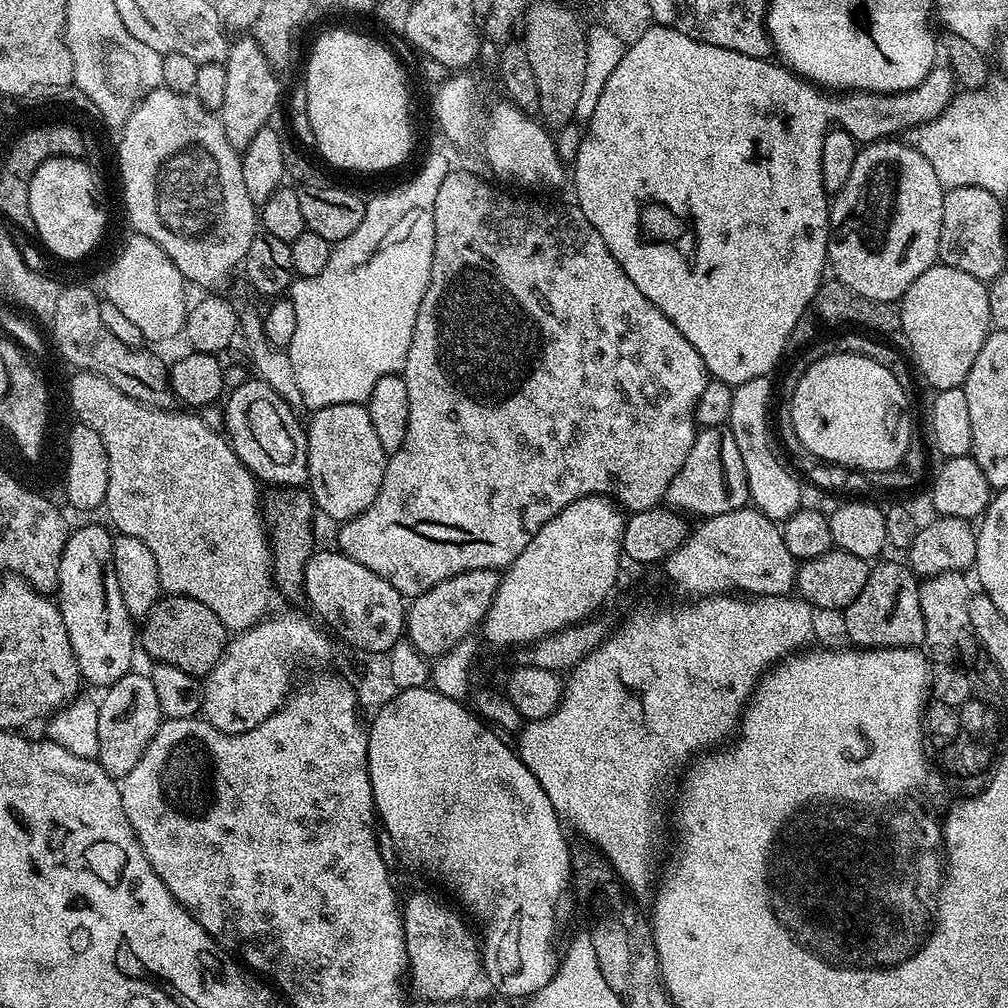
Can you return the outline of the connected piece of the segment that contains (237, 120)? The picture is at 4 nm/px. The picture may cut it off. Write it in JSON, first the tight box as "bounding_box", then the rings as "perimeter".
{"bounding_box":[218,34,280,150],"perimeter":[[[240,34],[229,43],[228,57],[223,62],[226,70],[226,98],[222,98],[222,106],[218,109],[218,119],[222,130],[226,134],[226,142],[230,142],[230,146],[237,150],[243,150],[246,146],[250,146],[254,134],[258,134],[258,130],[267,128],[267,119],[276,108],[280,108],[280,80],[276,77],[277,69],[267,60],[266,54],[259,48],[259,42],[252,34]]]}

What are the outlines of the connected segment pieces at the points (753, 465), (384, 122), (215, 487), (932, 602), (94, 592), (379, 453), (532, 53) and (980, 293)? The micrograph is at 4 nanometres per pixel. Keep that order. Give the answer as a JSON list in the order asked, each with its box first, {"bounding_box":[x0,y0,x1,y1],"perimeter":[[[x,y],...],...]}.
[{"bounding_box":[726,376,802,522],"perimeter":[[[759,376],[735,385],[731,396],[730,418],[726,426],[734,435],[738,454],[742,457],[749,499],[753,507],[772,520],[783,522],[799,511],[802,484],[782,466],[772,448],[768,428],[768,404],[772,396],[770,381],[768,376]]]},{"bounding_box":[302,28,412,172],"perimeter":[[[336,28],[333,32],[324,32],[316,40],[316,49],[308,60],[308,73],[302,78],[306,88],[306,102],[310,124],[314,130],[315,151],[320,151],[336,168],[349,168],[352,172],[384,172],[387,168],[396,168],[412,152],[412,120],[408,117],[408,84],[404,81],[404,68],[396,61],[396,56],[388,48],[383,48],[376,40],[363,36],[360,32],[347,32],[344,28]]]},{"bounding_box":[68,372,274,634],"perimeter":[[[93,372],[76,374],[76,377],[68,384],[68,400],[72,403],[73,410],[76,411],[75,419],[79,423],[90,426],[90,430],[94,430],[94,434],[98,434],[98,438],[102,438],[102,442],[106,446],[108,489],[103,507],[108,508],[108,516],[112,519],[113,524],[111,527],[119,535],[138,538],[142,542],[146,542],[150,554],[154,554],[154,562],[158,562],[158,578],[161,589],[173,596],[185,596],[186,598],[194,598],[194,602],[202,602],[202,606],[206,606],[209,610],[214,610],[214,614],[218,614],[218,618],[224,623],[225,628],[236,634],[245,632],[247,628],[253,628],[255,624],[259,624],[261,620],[265,619],[267,612],[264,611],[268,608],[268,595],[271,594],[272,590],[274,591],[274,581],[269,533],[266,531],[265,517],[262,515],[262,496],[261,493],[256,493],[256,487],[258,487],[256,477],[236,457],[232,445],[228,443],[227,439],[219,431],[216,433],[200,417],[203,415],[193,414],[188,410],[176,412],[177,410],[150,408],[148,405],[140,404],[134,398],[122,394],[122,390],[118,390],[118,386],[110,386],[110,382],[106,382],[106,378],[96,376]]]},{"bounding_box":[919,571,978,661],"perimeter":[[[963,571],[946,572],[919,581],[922,618],[926,622],[923,647],[933,657],[945,661],[955,661],[956,656],[964,656],[974,650],[976,652],[978,648],[969,617],[970,600],[974,592],[972,588],[968,589],[966,577],[968,576]]]},{"bounding_box":[56,524,136,688],"perimeter":[[[88,524],[80,527],[78,530],[73,529],[69,535],[66,546],[63,548],[62,558],[59,560],[59,582],[57,584],[56,601],[60,606],[60,613],[62,614],[63,621],[66,623],[66,630],[70,636],[71,649],[74,650],[75,660],[78,662],[81,677],[88,683],[100,688],[107,688],[120,680],[123,676],[128,674],[132,669],[132,660],[134,658],[134,650],[136,651],[136,628],[134,625],[133,617],[130,616],[126,610],[125,602],[122,600],[122,594],[118,587],[118,578],[115,577],[113,566],[113,550],[112,550],[112,537],[111,531]]]},{"bounding_box":[307,404,386,522],"perimeter":[[[339,404],[317,408],[311,413],[312,421],[307,421],[308,433],[308,482],[312,503],[322,513],[325,512],[335,522],[354,519],[362,514],[378,498],[378,490],[382,486],[386,454],[382,450],[382,442],[378,442],[378,434],[374,430],[374,422],[370,422],[370,414],[364,404]]]},{"bounding_box":[522,2,586,130],"perimeter":[[[543,2],[533,3],[522,20],[522,43],[526,58],[534,69],[538,82],[539,119],[549,129],[557,130],[576,120],[578,98],[582,95],[582,81],[586,79],[586,46],[578,31],[576,16],[550,10]]]},{"bounding_box":[899,262,992,390],"perimeter":[[[937,262],[912,283],[910,290],[906,290],[899,301],[900,327],[902,336],[908,339],[908,348],[912,351],[911,363],[917,373],[920,371],[924,375],[925,382],[932,390],[961,387],[966,374],[970,374],[970,366],[974,366],[974,358],[978,358],[978,350],[982,350],[982,342],[986,342],[992,328],[988,287],[983,280],[951,268],[949,264]]]}]

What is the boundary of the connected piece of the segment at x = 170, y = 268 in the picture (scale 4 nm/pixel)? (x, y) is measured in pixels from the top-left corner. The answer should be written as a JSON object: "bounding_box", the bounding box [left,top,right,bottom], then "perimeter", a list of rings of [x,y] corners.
{"bounding_box":[104,234,190,341],"perimeter":[[[139,234],[129,235],[124,249],[116,256],[116,261],[104,276],[104,292],[107,303],[118,306],[122,314],[138,330],[142,330],[145,341],[172,340],[184,331],[184,319],[188,317],[190,300],[184,297],[186,281],[184,276],[170,262],[166,250],[150,238]]]}

